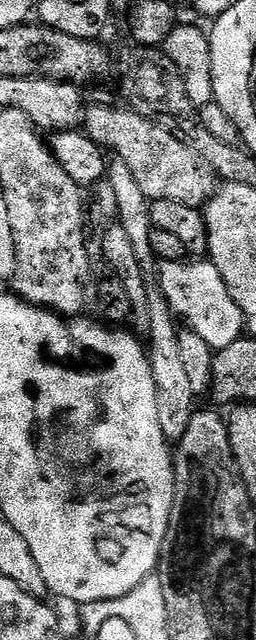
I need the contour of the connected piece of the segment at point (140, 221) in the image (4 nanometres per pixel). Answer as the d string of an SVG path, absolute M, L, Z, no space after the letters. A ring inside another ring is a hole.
M112 156L110 158L107 179L116 192L118 222L129 239L132 240L137 263L141 263L141 275L147 284L147 324L145 332L151 336L149 356L153 367L153 383L157 387L157 419L161 422L161 431L167 437L168 442L178 443L185 435L185 430L189 428L189 419L193 419L193 415L197 412L197 404L195 405L197 394L193 391L193 387L189 383L189 375L185 371L185 366L181 363L181 351L177 347L180 326L177 324L177 318L172 313L159 286L157 258L149 242L149 235L154 228L151 202L144 191L141 190L141 187L138 186L133 171L126 166L125 161L120 157Z

